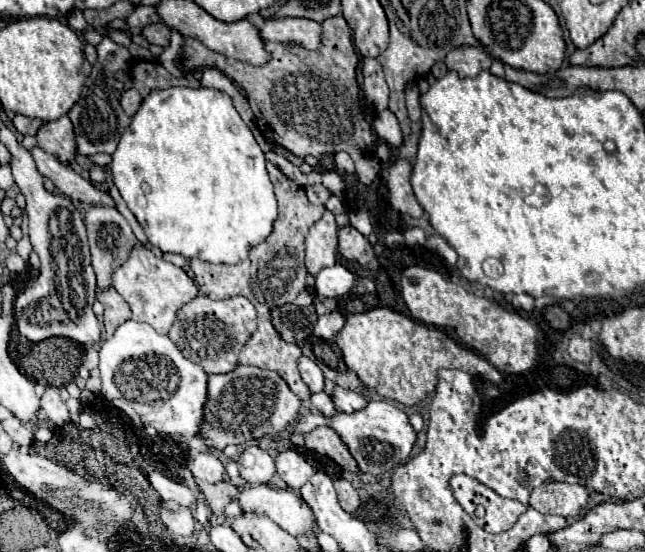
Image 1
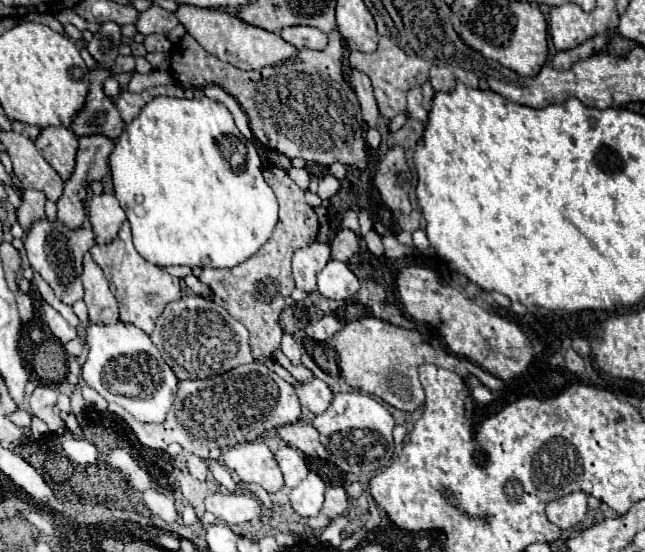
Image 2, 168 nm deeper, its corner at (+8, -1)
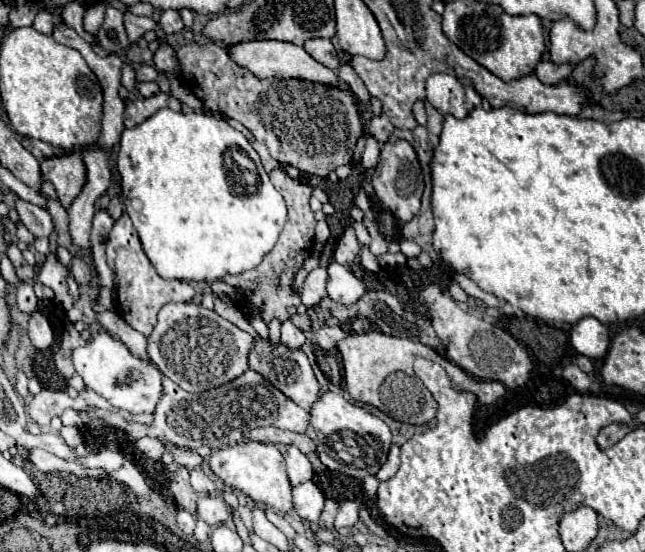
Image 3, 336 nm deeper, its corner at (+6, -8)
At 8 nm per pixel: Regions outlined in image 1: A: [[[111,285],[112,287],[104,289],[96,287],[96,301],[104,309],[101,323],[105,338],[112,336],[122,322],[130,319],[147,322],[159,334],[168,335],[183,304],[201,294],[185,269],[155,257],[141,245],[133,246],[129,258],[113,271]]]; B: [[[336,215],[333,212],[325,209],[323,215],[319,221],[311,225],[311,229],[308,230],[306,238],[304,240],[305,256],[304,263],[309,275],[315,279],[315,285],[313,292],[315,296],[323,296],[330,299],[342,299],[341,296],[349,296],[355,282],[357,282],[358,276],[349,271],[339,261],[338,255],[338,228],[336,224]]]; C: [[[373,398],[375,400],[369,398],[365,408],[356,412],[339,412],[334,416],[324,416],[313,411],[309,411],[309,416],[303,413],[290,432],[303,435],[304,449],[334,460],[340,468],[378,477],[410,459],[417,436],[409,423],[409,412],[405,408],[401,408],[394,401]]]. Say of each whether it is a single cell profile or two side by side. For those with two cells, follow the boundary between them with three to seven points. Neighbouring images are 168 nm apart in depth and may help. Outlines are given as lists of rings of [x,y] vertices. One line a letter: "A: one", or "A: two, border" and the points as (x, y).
A: two, border (112, 286), (130, 309), (132, 318)
B: two, border (338, 261), (332, 266), (323, 267), (313, 276)
C: two, border (301, 433), (308, 431), (314, 426), (328, 425), (346, 447), (357, 465), (359, 473)

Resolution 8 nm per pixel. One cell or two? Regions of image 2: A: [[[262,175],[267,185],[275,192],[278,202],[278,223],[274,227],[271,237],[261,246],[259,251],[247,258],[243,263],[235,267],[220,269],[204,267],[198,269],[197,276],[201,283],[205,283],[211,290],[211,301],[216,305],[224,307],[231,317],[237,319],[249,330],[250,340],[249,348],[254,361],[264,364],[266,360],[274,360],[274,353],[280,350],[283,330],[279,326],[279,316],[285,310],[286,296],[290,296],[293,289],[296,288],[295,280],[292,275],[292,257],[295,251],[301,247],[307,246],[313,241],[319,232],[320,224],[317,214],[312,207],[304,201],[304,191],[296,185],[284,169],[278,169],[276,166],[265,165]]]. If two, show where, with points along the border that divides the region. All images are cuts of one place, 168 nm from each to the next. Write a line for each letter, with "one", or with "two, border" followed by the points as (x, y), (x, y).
A: one

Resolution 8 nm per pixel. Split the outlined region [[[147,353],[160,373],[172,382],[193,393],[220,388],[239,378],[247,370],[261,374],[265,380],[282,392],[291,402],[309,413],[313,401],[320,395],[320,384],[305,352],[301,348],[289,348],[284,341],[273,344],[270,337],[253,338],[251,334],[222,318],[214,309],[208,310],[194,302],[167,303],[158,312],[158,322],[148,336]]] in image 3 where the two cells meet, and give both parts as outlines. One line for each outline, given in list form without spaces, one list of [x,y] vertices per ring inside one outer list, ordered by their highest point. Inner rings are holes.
[[[192,301],[167,303],[160,308],[158,322],[148,336],[147,353],[162,375],[176,382],[183,390],[201,393],[220,388],[247,372],[250,369],[248,355],[253,341],[251,334],[222,318],[214,309],[208,310]]]
[[[270,337],[254,338],[253,347],[251,347],[248,355],[250,370],[261,374],[274,388],[277,388],[291,402],[308,413],[313,401],[320,395],[320,384],[309,363],[307,355],[301,348],[289,348],[288,345],[284,344],[284,341],[280,340],[277,345],[273,344]]]

